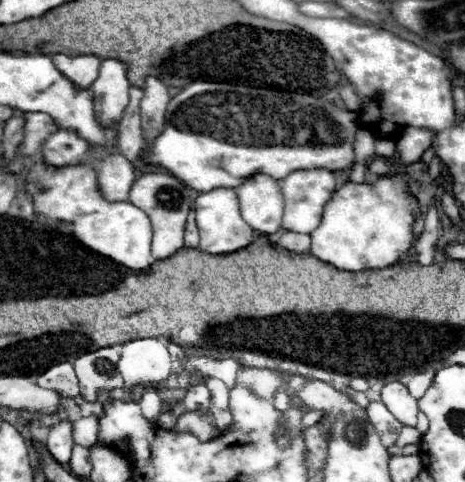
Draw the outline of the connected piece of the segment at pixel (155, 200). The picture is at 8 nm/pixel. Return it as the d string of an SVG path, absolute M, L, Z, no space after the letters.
M147 172L141 174L129 194L129 202L135 204L137 208L145 210L145 214L151 220L153 226L153 244L151 244L151 256L155 260L169 258L175 254L179 248L183 248L183 230L185 230L185 218L191 210L191 192L185 184L181 184L175 176L171 174L161 174L161 172Z

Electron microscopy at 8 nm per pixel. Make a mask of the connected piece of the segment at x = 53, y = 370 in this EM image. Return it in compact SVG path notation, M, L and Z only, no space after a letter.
M71 362L53 364L43 374L37 376L37 384L43 388L61 392L61 396L79 396L79 384Z

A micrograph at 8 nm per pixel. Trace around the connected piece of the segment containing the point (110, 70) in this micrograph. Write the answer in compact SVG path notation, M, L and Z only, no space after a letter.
M107 58L101 62L97 80L93 82L95 110L101 124L119 124L127 104L129 104L129 66L117 58Z

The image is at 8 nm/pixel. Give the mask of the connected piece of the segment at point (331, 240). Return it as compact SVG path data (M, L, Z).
M401 176L381 178L373 186L371 184L345 184L339 188L329 204L325 206L323 222L317 230L311 232L311 248L309 252L327 262L333 264L339 270L365 270L365 268L385 268L399 260L407 260L407 250L411 248L411 228L415 222L415 216L419 212L417 200L407 192L407 182Z

